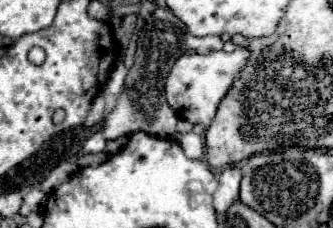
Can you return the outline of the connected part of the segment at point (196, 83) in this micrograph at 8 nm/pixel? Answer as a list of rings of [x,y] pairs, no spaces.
[[[237,46],[235,52],[231,52],[231,54],[219,50],[219,52],[213,52],[207,56],[193,54],[193,56],[177,58],[165,80],[165,96],[167,96],[169,106],[177,112],[177,116],[189,120],[191,124],[201,124],[203,128],[207,128],[215,118],[219,102],[227,96],[235,78],[249,62],[249,56],[251,56],[251,52],[247,48]]]

